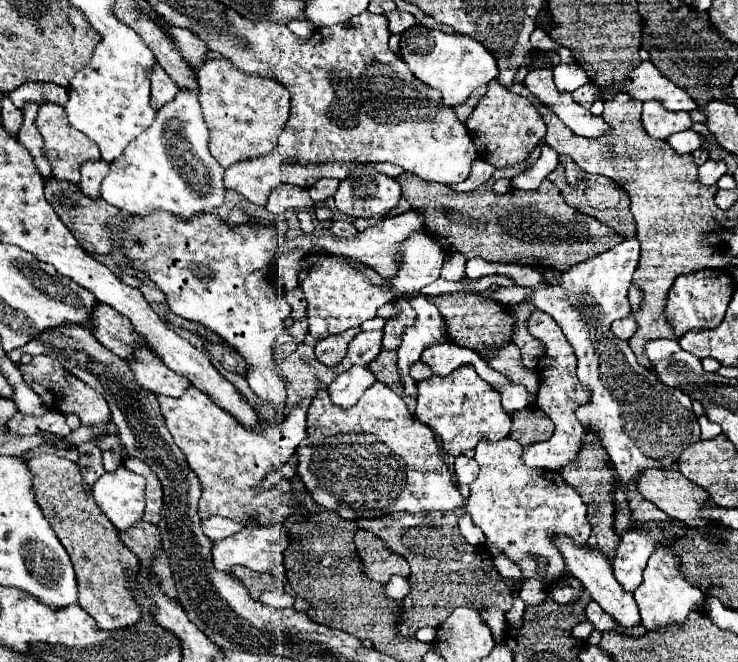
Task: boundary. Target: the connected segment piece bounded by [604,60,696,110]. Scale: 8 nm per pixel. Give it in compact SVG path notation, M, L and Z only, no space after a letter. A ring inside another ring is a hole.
M650 60L630 72L624 84L608 86L604 98L612 98L618 92L628 92L640 102L658 100L666 110L696 110L696 102L688 96L688 92L678 88L670 78L662 76Z

